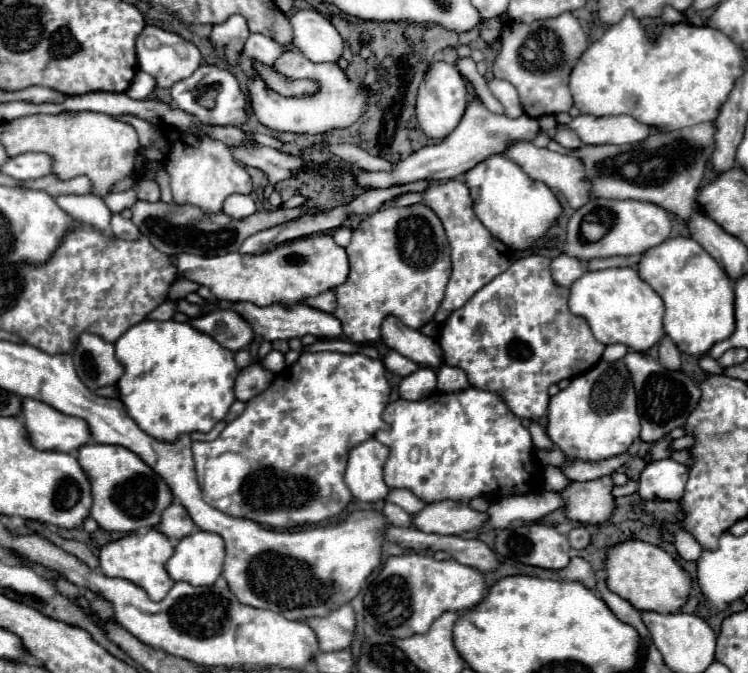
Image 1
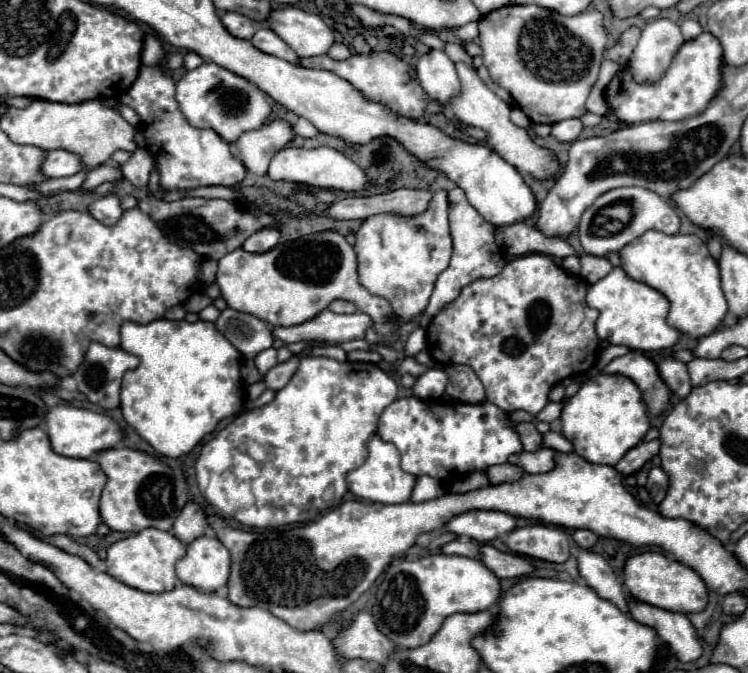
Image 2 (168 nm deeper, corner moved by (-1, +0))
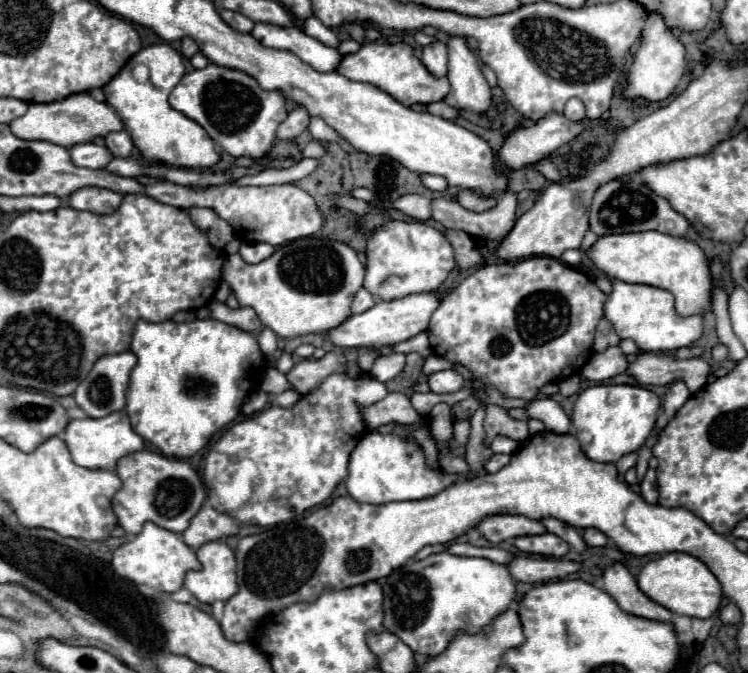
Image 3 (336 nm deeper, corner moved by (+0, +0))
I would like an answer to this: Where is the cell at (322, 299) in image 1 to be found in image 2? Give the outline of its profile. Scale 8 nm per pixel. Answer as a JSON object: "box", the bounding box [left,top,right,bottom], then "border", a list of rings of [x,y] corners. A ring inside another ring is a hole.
{"box":[328,300,358,314],"border":[[[334,300],[334,302],[330,302],[328,308],[330,308],[332,312],[336,312],[336,314],[352,314],[352,312],[358,310],[352,302],[346,302],[346,300]]]}

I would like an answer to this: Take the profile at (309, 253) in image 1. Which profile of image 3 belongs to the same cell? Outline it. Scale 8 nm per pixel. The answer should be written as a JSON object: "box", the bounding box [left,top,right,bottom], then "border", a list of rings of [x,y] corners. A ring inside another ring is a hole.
{"box":[223,238,365,338],"border":[[[301,238],[297,242],[283,244],[259,264],[245,264],[239,254],[229,256],[223,264],[223,282],[227,282],[233,288],[239,306],[255,308],[261,324],[271,328],[279,338],[327,334],[329,330],[341,326],[341,322],[351,318],[351,302],[355,298],[355,292],[363,286],[363,278],[365,268],[353,248],[341,242],[319,238]]]}

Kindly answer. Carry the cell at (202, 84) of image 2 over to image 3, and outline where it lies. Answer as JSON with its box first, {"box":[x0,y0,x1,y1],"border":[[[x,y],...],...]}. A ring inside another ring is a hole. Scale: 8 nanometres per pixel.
{"box":[169,64,287,158],"border":[[[207,64],[203,70],[193,70],[181,78],[169,96],[169,104],[203,126],[203,130],[213,138],[213,142],[227,154],[239,158],[263,158],[277,144],[277,126],[287,118],[287,102],[281,90],[263,90],[257,80],[241,70],[225,68],[219,64]]]}

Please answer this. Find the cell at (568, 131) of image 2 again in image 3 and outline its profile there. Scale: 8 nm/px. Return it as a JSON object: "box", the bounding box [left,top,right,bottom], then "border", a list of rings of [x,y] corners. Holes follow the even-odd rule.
{"box":[565,98,585,120],"border":[[[571,98],[567,104],[565,104],[565,116],[571,118],[571,120],[583,120],[585,118],[585,106],[579,98]]]}

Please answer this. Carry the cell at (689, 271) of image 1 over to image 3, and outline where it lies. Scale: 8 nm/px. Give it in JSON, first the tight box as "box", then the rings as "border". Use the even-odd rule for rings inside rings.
{"box":[585,232,711,316],"border":[[[629,232],[629,234],[607,234],[599,236],[593,246],[585,250],[587,258],[611,280],[621,280],[629,284],[649,284],[663,290],[669,290],[675,296],[675,308],[681,316],[703,314],[709,310],[709,292],[711,292],[711,276],[703,250],[685,238],[675,238],[661,232]]]}

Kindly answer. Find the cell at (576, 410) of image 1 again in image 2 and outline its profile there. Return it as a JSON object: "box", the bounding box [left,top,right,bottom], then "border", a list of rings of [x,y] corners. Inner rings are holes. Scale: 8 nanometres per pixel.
{"box":[562,374,650,466],"border":[[[598,374],[582,382],[580,390],[564,402],[562,434],[572,442],[574,452],[592,464],[614,466],[630,448],[642,442],[650,428],[646,406],[638,386],[620,374]]]}

